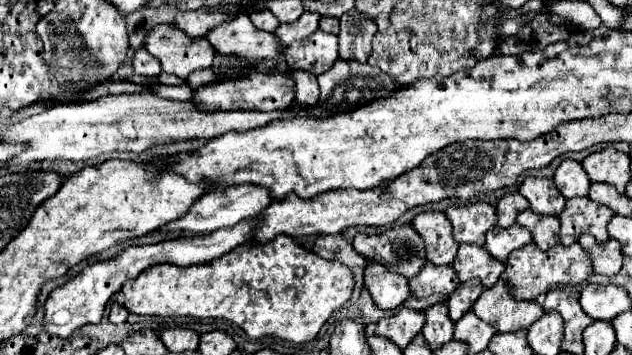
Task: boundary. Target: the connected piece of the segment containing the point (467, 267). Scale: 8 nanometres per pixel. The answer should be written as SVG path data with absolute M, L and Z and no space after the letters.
M460 245L458 255L452 263L460 283L476 277L484 283L484 287L494 287L504 271L504 263L492 259L484 247L478 245Z

